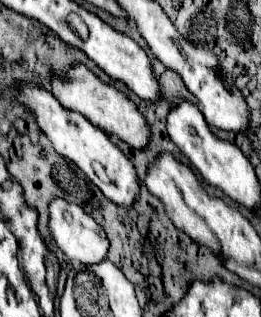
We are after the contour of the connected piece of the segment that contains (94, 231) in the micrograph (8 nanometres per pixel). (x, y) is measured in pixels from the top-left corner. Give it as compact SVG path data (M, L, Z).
M62 198L52 200L50 202L50 232L54 236L54 242L64 250L64 254L72 262L98 264L98 262L106 260L108 238L106 238L104 230L94 222L94 218L90 218L90 214L86 214L80 206L70 204L70 202L62 200Z

